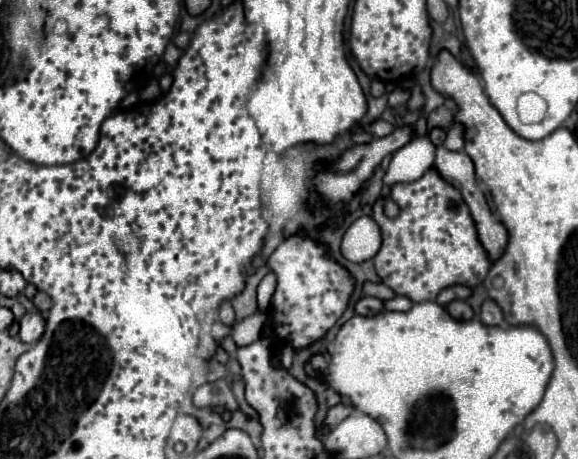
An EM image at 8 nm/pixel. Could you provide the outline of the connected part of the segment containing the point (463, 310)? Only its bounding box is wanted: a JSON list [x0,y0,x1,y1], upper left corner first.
[446,301,474,321]

